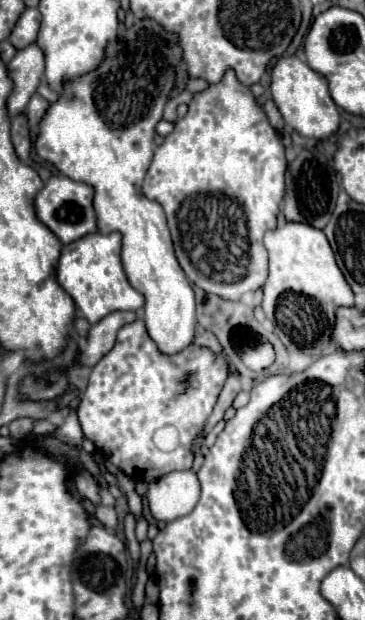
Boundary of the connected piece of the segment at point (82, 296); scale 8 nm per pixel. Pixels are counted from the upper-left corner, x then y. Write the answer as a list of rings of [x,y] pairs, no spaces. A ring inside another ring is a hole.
[[[90,233],[62,247],[58,263],[58,283],[70,293],[80,313],[88,323],[98,323],[112,311],[138,311],[144,305],[144,295],[132,289],[120,261],[120,233]]]

